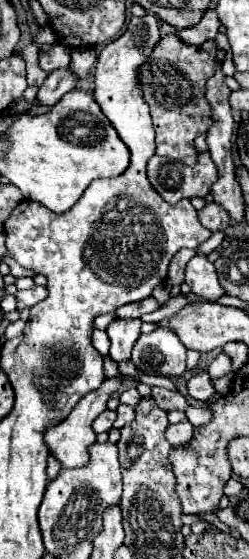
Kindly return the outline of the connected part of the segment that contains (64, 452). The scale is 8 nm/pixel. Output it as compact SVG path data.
M117 374L113 378L105 378L103 384L101 384L101 388L85 394L77 402L77 406L73 408L73 412L61 424L57 424L57 426L53 426L53 428L49 428L45 432L45 442L47 442L49 450L51 450L51 454L61 462L63 468L81 468L81 466L85 466L89 462L87 446L91 446L95 442L95 432L91 428L91 422L107 408L107 400L111 398L113 392L119 390L121 382L123 382L123 374Z

